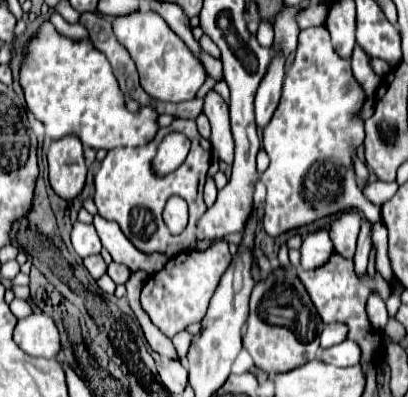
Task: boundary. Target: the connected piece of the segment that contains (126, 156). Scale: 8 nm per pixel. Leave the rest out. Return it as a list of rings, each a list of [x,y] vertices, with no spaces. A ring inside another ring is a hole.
[[[184,118],[174,120],[168,128],[160,128],[156,138],[148,142],[144,148],[118,148],[118,150],[108,152],[94,178],[94,186],[96,186],[94,204],[98,208],[98,214],[106,220],[116,222],[122,228],[124,236],[142,252],[162,252],[166,256],[176,256],[184,250],[194,250],[198,240],[196,236],[192,236],[192,232],[196,230],[196,220],[200,220],[202,212],[206,210],[206,204],[202,200],[202,188],[206,182],[206,172],[211,164],[211,155],[212,145],[198,134],[196,122],[184,120]],[[170,132],[182,132],[192,142],[192,148],[188,152],[188,158],[182,162],[182,166],[178,166],[174,172],[166,176],[156,176],[152,170],[150,156],[156,154],[160,142]],[[174,194],[182,196],[190,208],[188,226],[178,236],[172,236],[162,220],[164,204]]]

